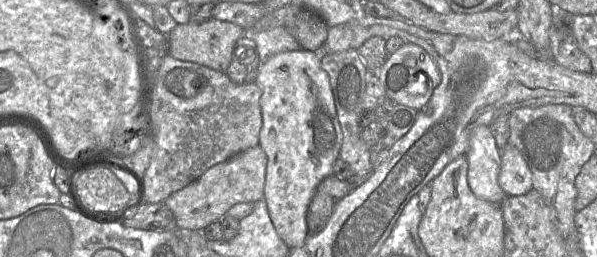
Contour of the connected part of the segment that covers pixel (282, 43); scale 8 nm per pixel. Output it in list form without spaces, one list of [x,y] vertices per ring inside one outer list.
[[[283,26],[261,31],[250,29],[248,30],[248,35],[256,43],[260,65],[280,52],[301,49],[300,44],[294,36]]]

